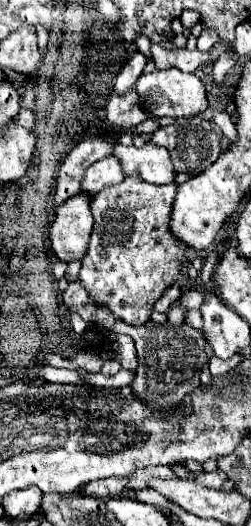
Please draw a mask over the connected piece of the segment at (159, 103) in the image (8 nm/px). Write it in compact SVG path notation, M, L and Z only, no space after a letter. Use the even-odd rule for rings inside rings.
M178 68L170 70L154 70L150 74L142 74L134 86L142 98L142 108L148 110L154 118L170 116L170 118L190 118L198 112L204 112L208 108L206 100L206 88L204 82L196 74L186 74Z

